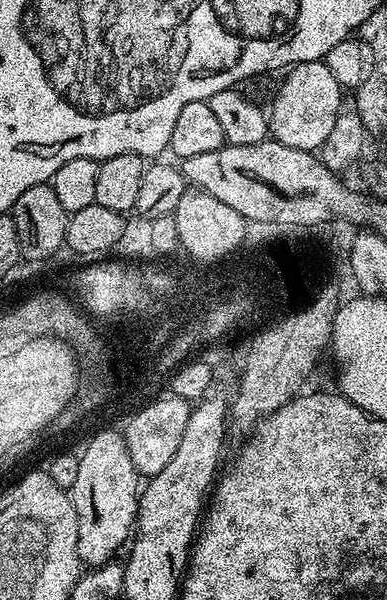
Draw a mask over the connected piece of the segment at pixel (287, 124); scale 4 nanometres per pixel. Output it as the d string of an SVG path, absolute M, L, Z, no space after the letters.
M312 60L292 65L284 73L285 81L273 100L273 112L269 116L269 131L272 139L283 146L316 153L327 142L327 134L335 126L335 118L343 110L343 89L337 75L325 65L324 60Z

